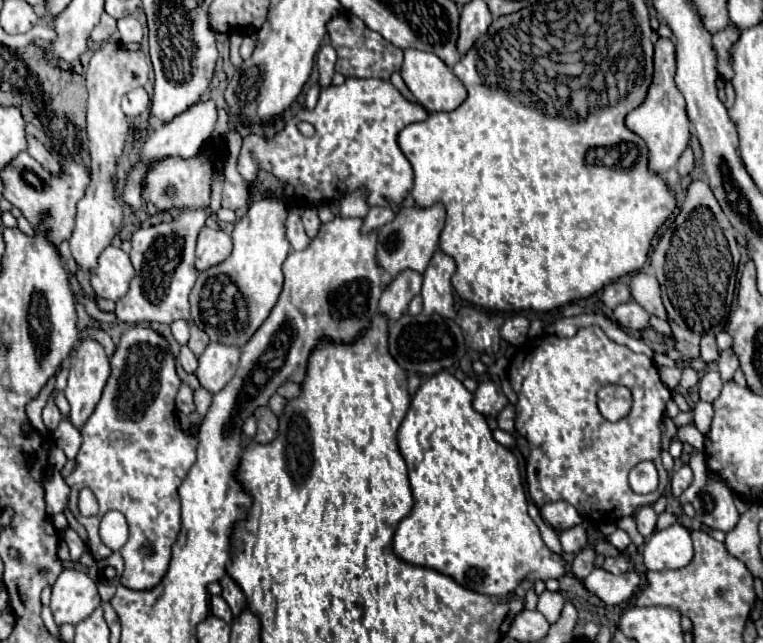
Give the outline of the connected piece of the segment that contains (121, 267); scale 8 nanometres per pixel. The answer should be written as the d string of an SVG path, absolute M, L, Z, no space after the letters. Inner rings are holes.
M108 245L100 253L98 267L94 267L90 273L90 283L100 299L118 301L128 291L132 277L134 267L130 257L120 247Z

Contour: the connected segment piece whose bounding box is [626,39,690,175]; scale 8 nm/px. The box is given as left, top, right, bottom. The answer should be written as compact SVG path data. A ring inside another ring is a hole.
M658 39L654 45L654 77L648 87L648 95L636 109L632 109L626 115L626 127L646 141L648 169L656 175L664 175L668 169L672 169L690 141L684 95L674 83L674 73L676 73L674 43L670 39Z

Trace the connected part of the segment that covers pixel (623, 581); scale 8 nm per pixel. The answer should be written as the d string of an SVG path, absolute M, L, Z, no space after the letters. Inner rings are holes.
M598 567L582 583L590 593L598 595L604 603L616 605L616 603L622 603L632 597L636 587L640 585L640 575L638 575L638 571L632 569L632 571L620 573L616 577L610 577L608 571Z

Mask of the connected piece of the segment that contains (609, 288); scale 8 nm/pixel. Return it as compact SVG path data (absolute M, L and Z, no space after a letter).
M612 281L612 283L608 283L608 285L604 287L600 299L602 299L602 303L604 303L606 307L614 309L616 305L630 301L632 295L628 293L628 285L626 285L624 281Z

